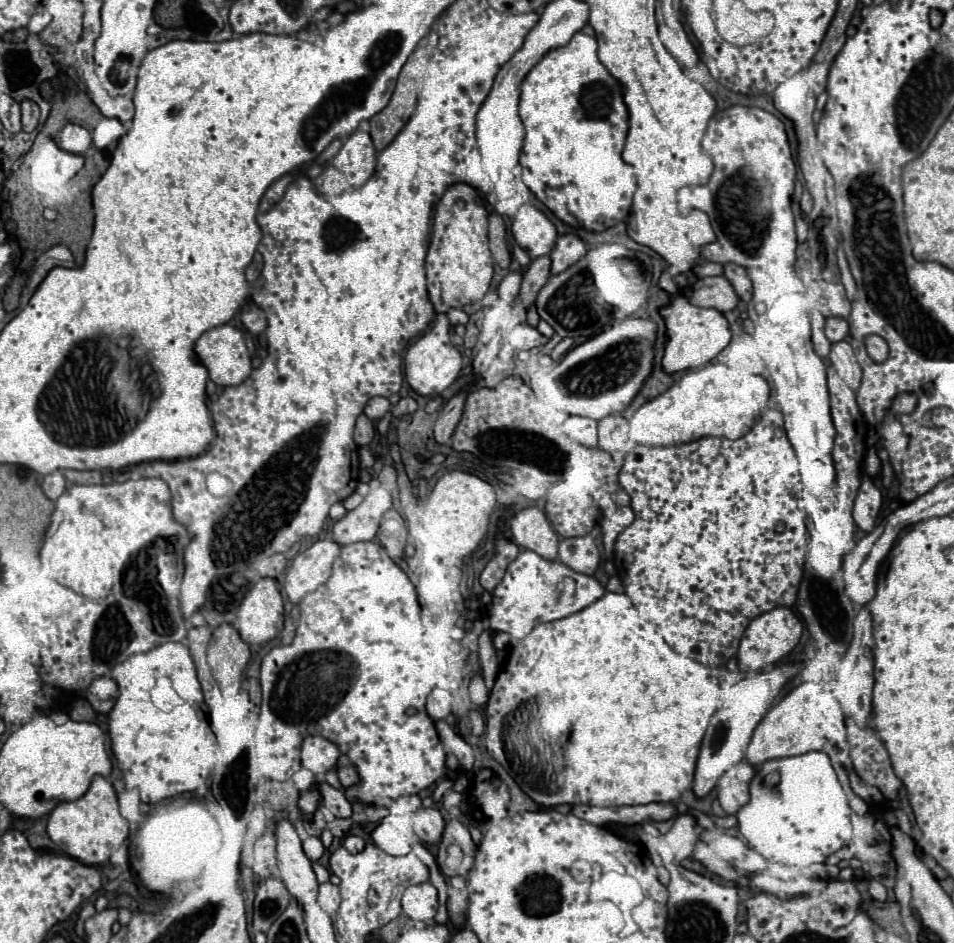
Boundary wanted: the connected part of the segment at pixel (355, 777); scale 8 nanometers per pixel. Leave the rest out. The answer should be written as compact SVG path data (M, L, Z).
M340 767L340 781L344 787L352 787L360 783L360 775L354 767Z

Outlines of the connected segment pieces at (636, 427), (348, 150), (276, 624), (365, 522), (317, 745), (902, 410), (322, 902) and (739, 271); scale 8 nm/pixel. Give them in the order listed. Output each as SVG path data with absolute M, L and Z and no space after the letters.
M708 363L700 369L692 369L680 377L670 389L666 389L656 399L644 403L630 419L630 439L638 445L646 447L668 447L668 445L682 445L702 437L726 437L726 439L740 439L750 431L758 413L766 409L770 397L770 389L764 377L738 373L722 363Z
M354 131L342 145L332 165L346 175L350 187L364 185L376 169L376 149L368 133Z
M274 579L254 583L240 609L238 633L248 645L264 645L272 641L284 627L284 601Z
M386 487L372 489L356 509L348 511L334 523L334 541L338 541L340 545L348 545L374 539L380 519L388 509L392 509L390 491Z
M310 735L302 743L302 767L310 769L316 777L324 777L330 769L336 769L338 757L338 745L320 735Z
M902 393L892 403L892 413L894 415L908 415L914 409L916 409L916 397L912 393Z
M322 883L320 889L318 889L316 901L318 901L318 905L320 905L326 913L334 915L334 913L338 911L338 905L340 905L340 893L338 893L338 887L332 885L332 883Z
M726 263L724 265L724 277L732 283L736 295L742 301L750 301L752 299L752 281L750 281L750 277L748 277L744 267L740 267L736 263Z

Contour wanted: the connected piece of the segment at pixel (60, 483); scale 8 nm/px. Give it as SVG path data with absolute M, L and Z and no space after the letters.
M54 471L50 475L44 477L44 483L42 483L42 489L46 493L46 497L50 501L56 501L64 491L66 491L66 479L60 471Z

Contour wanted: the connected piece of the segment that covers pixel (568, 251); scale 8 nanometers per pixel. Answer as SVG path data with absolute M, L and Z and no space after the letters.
M566 233L566 235L558 237L558 243L556 243L554 251L550 253L550 257L552 257L552 275L568 269L570 265L574 265L582 255L586 255L586 251L588 251L586 243L578 235Z

